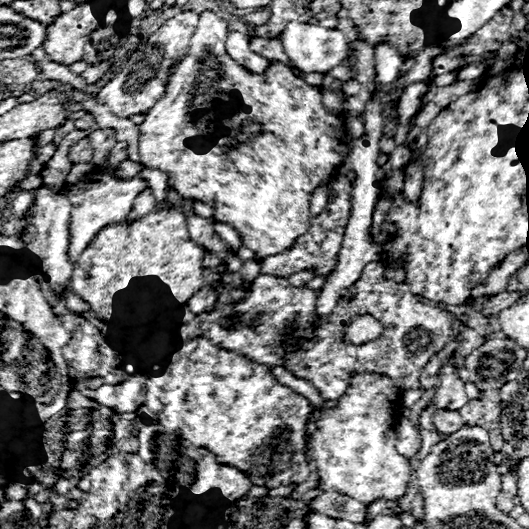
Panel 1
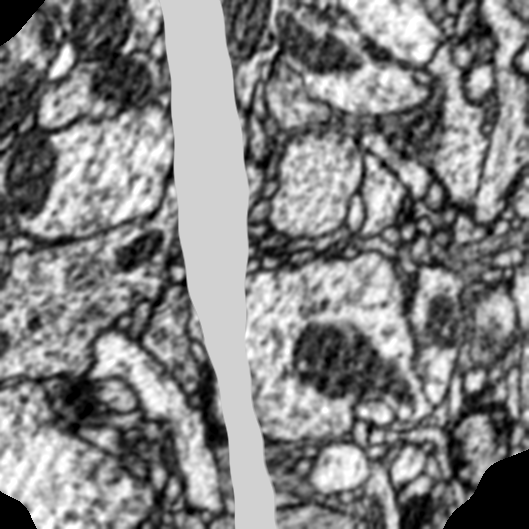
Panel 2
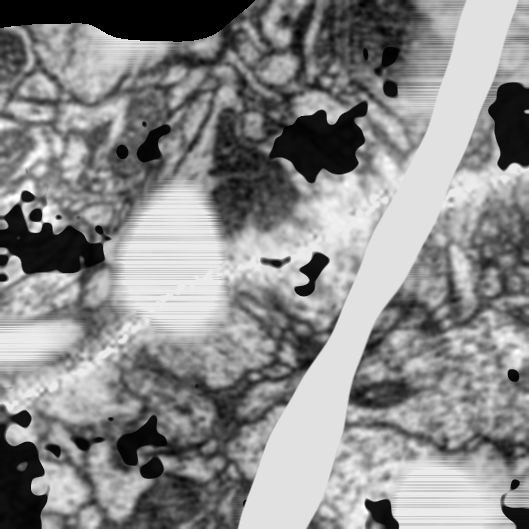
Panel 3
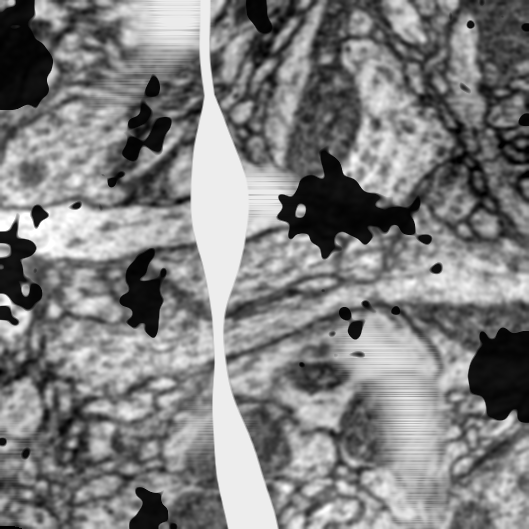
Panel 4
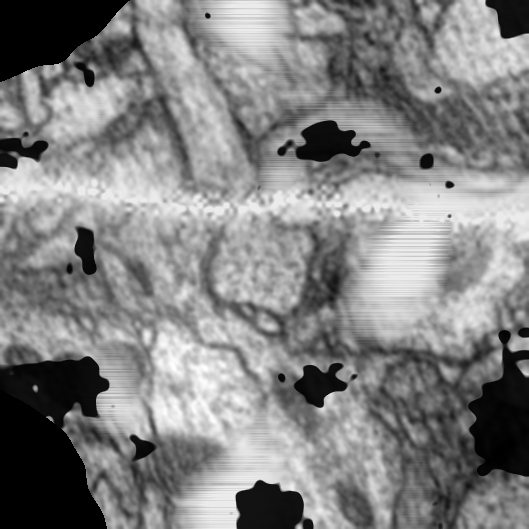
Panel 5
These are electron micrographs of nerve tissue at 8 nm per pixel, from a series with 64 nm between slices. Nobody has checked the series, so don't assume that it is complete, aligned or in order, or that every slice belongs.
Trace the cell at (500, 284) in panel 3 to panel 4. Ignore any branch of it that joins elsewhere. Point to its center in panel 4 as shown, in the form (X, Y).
(486, 223)

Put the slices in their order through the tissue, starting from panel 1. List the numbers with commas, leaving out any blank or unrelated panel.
1, 2, 3, 5, 4

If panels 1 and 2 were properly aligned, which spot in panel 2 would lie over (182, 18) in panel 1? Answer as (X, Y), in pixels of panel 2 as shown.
(441, 386)

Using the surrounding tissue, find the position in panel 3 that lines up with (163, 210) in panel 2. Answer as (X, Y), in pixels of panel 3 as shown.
(278, 395)

